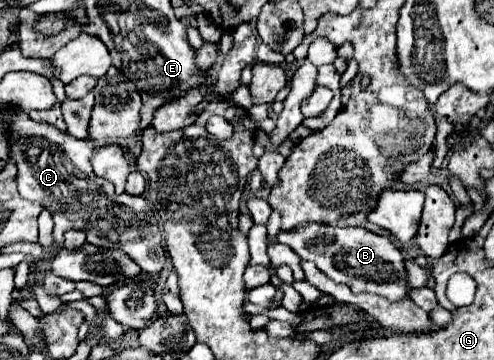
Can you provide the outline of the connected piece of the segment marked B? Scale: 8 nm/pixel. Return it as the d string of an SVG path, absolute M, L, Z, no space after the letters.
M303 222L295 226L295 230L287 230L287 246L295 248L295 252L303 260L315 262L315 266L327 274L331 280L349 284L349 288L357 292L373 292L385 296L387 300L401 300L407 296L407 276L405 276L405 260L395 244L387 236L373 234L359 226L335 228L319 222Z

